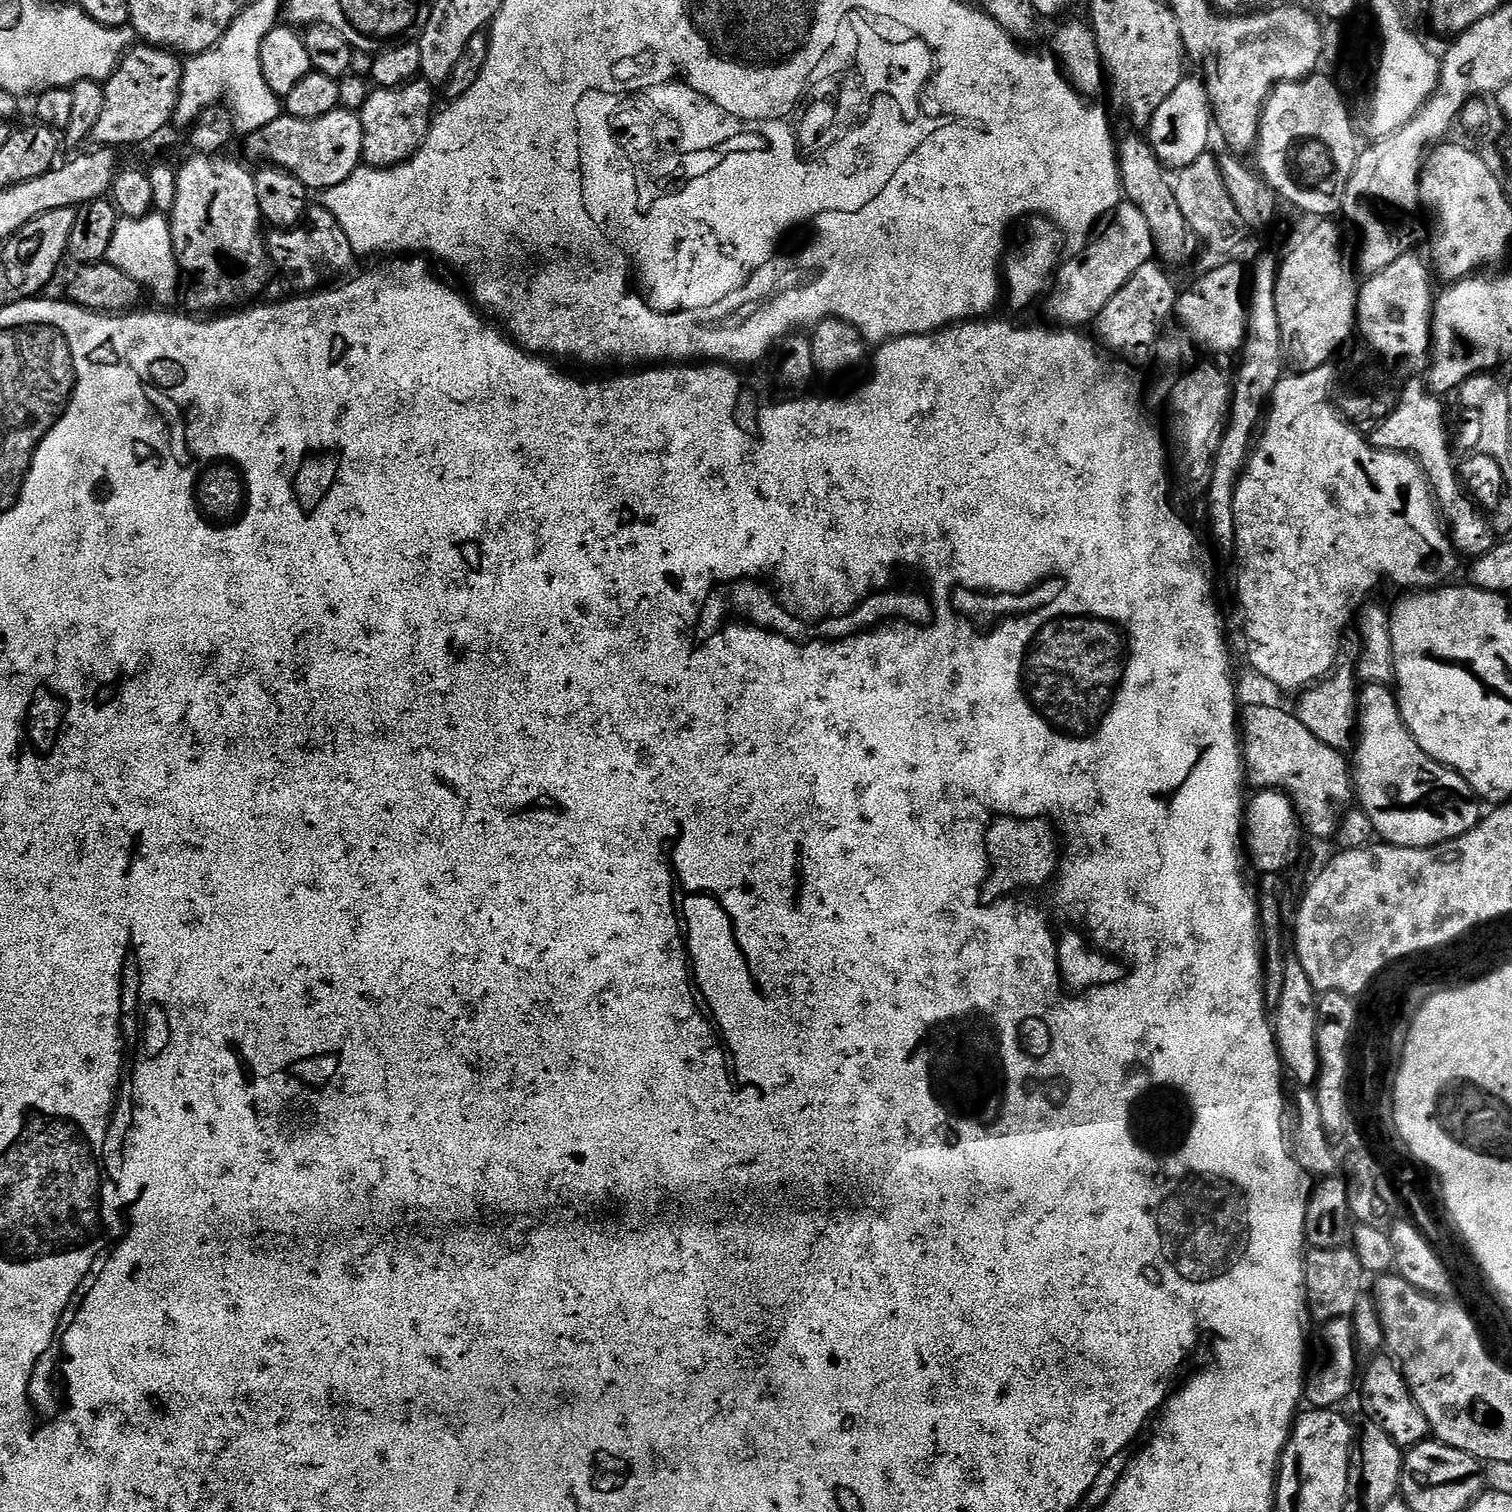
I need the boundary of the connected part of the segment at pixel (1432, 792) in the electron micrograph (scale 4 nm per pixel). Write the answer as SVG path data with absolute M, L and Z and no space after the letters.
M1369 684L1359 693L1358 743L1355 752L1356 757L1353 755L1350 760L1355 799L1387 843L1396 844L1399 848L1432 848L1447 840L1460 839L1462 834L1480 823L1482 804L1476 793L1455 770L1430 758L1430 754L1426 754L1426 750L1414 742L1410 730L1402 722L1400 707L1396 705L1391 687Z

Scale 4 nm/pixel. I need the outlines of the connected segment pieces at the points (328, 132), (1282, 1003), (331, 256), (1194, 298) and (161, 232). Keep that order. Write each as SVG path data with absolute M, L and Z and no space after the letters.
M338 107L330 110L328 114L322 114L320 118L294 118L293 116L282 114L270 122L270 126L262 126L262 130L254 130L247 133L244 144L244 152L249 156L247 159L264 160L265 165L273 168L286 170L298 178L298 182L305 184L309 190L323 190L338 186L354 174L354 170L361 167L364 155L362 154L362 122L359 115L348 108Z
M1294 954L1284 959L1284 985L1279 1002L1274 1006L1273 1032L1283 1067L1300 1082L1313 1085L1320 1072L1320 1055L1317 1053L1318 993L1310 982L1306 970Z
M322 206L309 207L306 220L307 222L301 222L294 228L269 231L266 236L268 259L296 283L295 291L300 294L307 294L321 286L328 286L351 277L354 272L352 267L355 266L356 260L358 261L358 253L354 250L354 246L350 246L346 230L338 226L330 210Z
M1220 264L1212 268L1192 292L1179 297L1175 315L1184 319L1183 327L1192 337L1201 353L1217 352L1220 356L1232 356L1241 351L1248 336L1249 301L1246 299L1246 268L1240 264Z
M155 210L136 220L121 219L114 230L114 238L110 238L110 250L106 257L107 263L128 274L144 290L152 291L164 306L175 305L172 303L176 295L182 292L182 273L174 254L168 221L167 215Z

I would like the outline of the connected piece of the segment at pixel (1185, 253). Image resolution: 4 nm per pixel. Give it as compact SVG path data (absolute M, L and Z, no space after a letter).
M1143 135L1119 137L1118 163L1120 186L1127 203L1138 206L1146 222L1150 222L1150 234L1156 247L1155 255L1177 256L1180 260L1190 259L1195 254L1196 247L1201 247L1202 241L1194 234L1190 222L1186 222L1186 217L1182 215L1173 181L1167 176L1169 173L1154 154L1151 144Z

